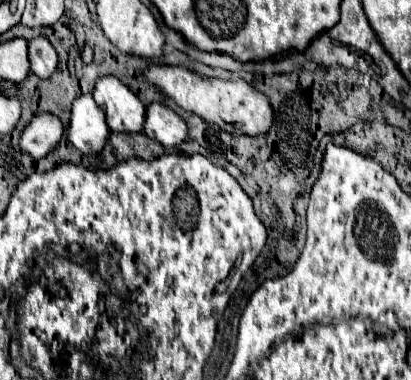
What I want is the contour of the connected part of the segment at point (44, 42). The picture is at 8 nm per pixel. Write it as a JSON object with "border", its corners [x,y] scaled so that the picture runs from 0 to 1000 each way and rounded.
{"border":[[[95,95],[71,111],[75,189],[95,205],[119,205],[139,179],[139,137],[109,95]]]}

